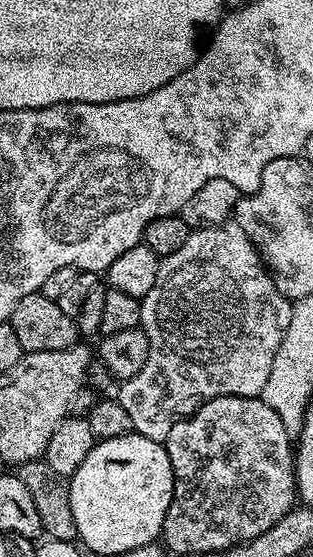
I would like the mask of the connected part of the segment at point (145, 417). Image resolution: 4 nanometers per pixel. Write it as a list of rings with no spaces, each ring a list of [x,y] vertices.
[[[236,221],[190,230],[187,241],[175,253],[164,256],[155,286],[141,300],[141,328],[147,333],[147,361],[135,377],[120,384],[119,398],[136,434],[164,443],[171,429],[186,415],[194,415],[215,397],[260,396],[271,374],[271,364],[283,333],[291,325],[293,303],[275,285],[260,253]]]

